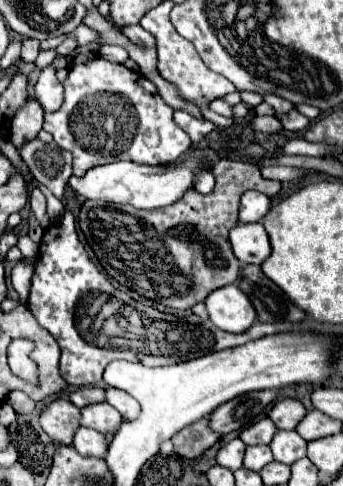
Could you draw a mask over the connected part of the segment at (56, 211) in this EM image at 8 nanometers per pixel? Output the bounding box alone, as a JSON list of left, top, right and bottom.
[32,179,64,223]

